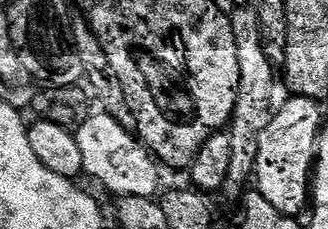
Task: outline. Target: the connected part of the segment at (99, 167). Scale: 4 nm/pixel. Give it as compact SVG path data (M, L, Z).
M106 112L98 113L88 113L74 131L77 148L81 150L83 174L88 179L98 182L104 191L107 189L109 193L115 194L114 196L127 195L154 199L160 193L160 167L156 159L138 137L124 126L124 123Z

